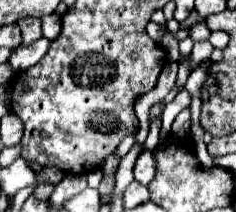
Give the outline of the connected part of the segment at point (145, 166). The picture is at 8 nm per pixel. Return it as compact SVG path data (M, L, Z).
M147 149L139 155L137 163L135 163L135 179L141 183L141 185L149 185L149 181L155 177L155 171L157 171L157 163L155 163L155 153L157 149Z

